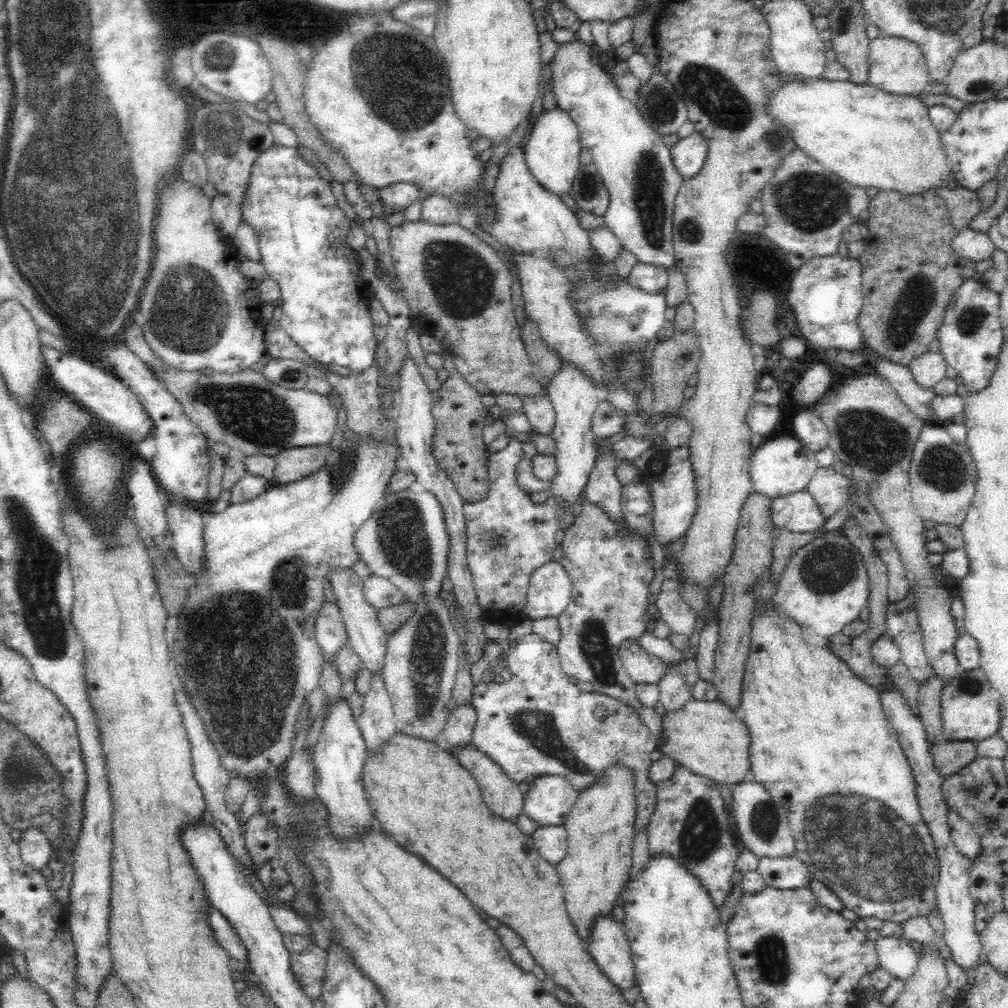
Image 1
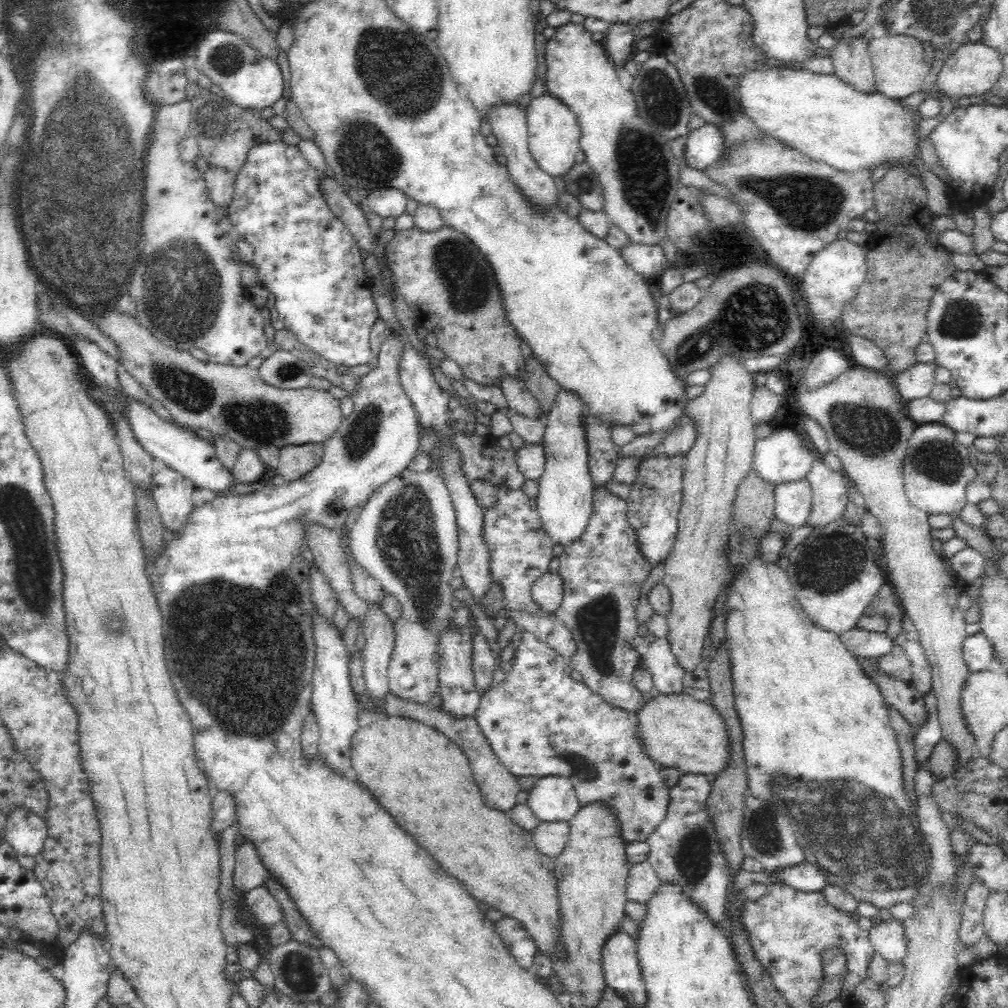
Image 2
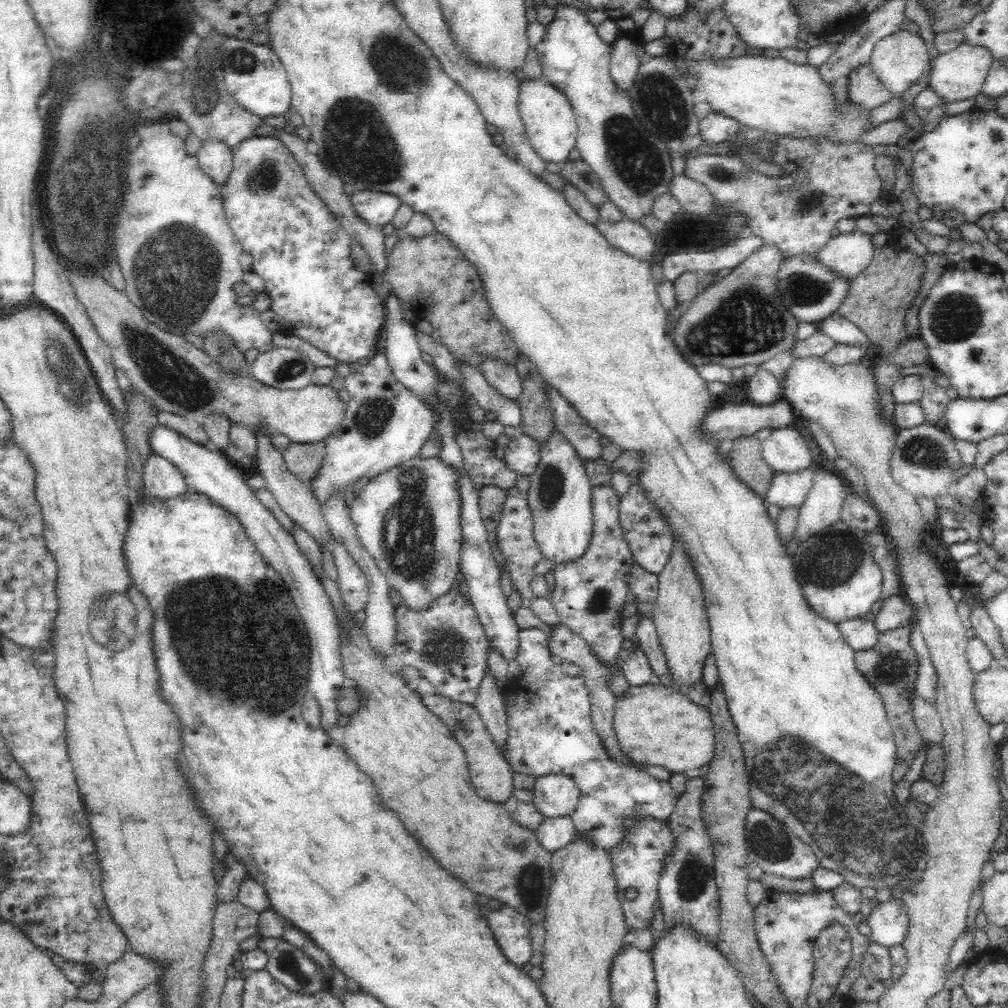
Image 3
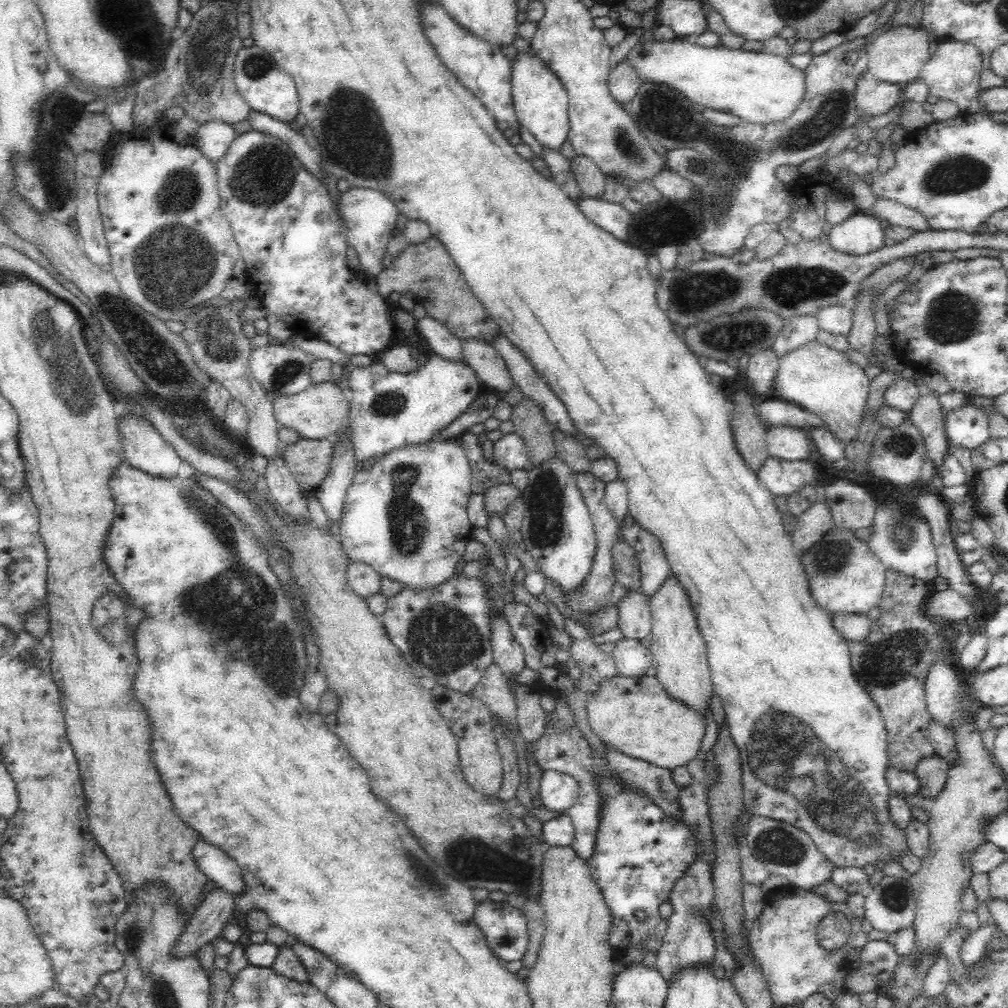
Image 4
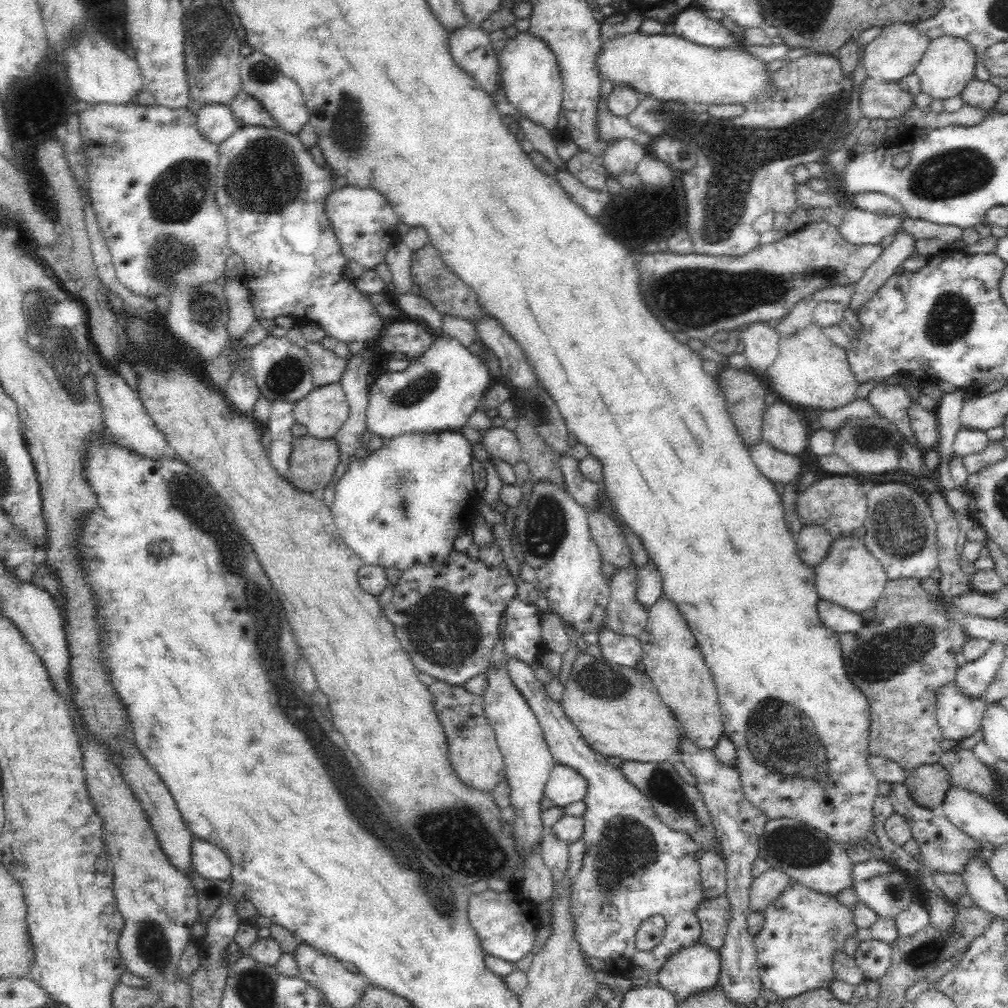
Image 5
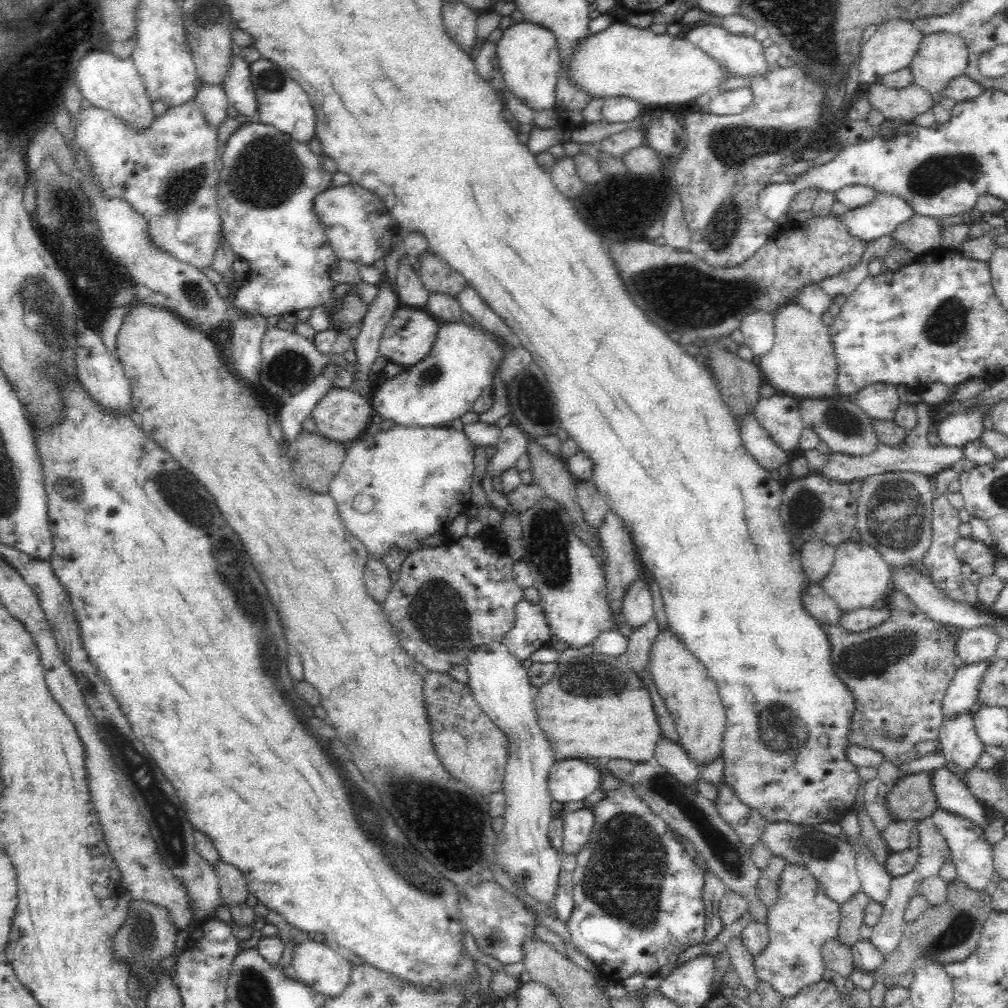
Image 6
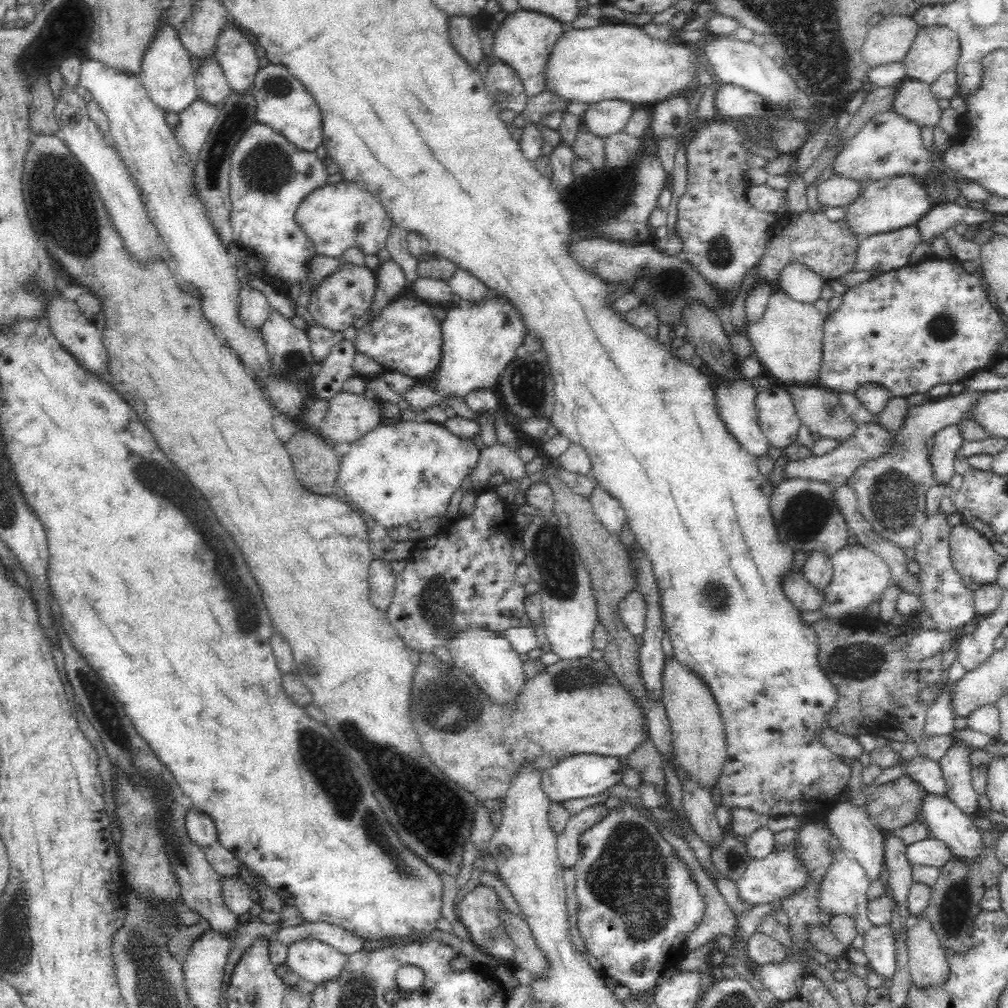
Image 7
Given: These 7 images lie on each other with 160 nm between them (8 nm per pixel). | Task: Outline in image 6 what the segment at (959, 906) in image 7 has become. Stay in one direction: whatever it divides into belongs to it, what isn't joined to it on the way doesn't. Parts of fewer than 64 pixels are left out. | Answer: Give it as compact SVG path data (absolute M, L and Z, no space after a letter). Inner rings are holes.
M959 879L947 886L946 904L929 906L915 922L906 923L896 950L885 955L882 966L871 974L875 981L882 983L887 990L899 986L895 981L903 975L911 974L916 962L960 962L968 958L979 943L981 930L988 922L988 916L994 911L991 894L973 892Z

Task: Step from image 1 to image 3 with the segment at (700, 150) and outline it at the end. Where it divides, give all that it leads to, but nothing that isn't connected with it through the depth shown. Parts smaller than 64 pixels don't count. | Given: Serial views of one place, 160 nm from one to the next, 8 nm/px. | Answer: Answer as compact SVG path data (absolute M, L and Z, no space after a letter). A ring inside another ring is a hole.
M712 111L699 120L699 127L704 145L710 146L732 140L742 125L735 118Z

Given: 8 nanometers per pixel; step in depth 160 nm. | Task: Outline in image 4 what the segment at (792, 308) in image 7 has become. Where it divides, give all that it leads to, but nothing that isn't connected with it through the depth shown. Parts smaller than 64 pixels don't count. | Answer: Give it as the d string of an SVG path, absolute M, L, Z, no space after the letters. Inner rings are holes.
M814 340L804 343L779 360L774 392L780 399L818 416L824 429L828 429L834 438L845 445L858 440L860 436L870 382L866 370L852 362L846 353Z

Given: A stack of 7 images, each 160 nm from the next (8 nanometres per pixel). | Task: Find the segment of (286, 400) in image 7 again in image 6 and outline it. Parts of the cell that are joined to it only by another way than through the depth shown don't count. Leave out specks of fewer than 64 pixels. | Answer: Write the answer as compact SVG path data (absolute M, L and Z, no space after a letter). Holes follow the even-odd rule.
M90 50L76 66L76 84L90 104L120 115L134 128L148 128L156 118L140 73L131 57L120 58L109 50Z

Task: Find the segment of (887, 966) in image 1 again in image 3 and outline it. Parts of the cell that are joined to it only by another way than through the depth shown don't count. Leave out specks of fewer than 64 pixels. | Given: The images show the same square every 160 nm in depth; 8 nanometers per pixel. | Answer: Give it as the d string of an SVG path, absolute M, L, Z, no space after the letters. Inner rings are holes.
M889 899L876 906L867 918L870 940L886 948L902 945L909 928L908 912L903 901Z

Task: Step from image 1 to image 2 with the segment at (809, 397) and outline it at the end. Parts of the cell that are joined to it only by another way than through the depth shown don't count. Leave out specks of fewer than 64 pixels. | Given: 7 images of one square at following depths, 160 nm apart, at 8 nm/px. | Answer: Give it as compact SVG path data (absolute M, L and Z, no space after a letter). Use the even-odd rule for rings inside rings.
M823 348L814 358L811 358L801 381L804 389L812 392L812 390L822 388L824 384L839 378L851 368L846 356L840 350Z

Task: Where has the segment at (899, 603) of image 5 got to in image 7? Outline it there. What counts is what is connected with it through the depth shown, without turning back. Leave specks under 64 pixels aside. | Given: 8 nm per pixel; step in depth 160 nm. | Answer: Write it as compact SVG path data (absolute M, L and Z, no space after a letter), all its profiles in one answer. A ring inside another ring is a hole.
M851 613L840 619L820 619L813 622L812 628L816 631L820 654L818 664L827 673L828 678L837 690L835 706L827 714L827 724L836 732L854 738L862 734L872 734L881 737L879 728L882 725L903 730L916 744L916 754L934 761L939 761L948 746L952 744L950 735L925 736L924 725L927 723L929 702L919 703L919 694L924 687L933 687L951 682L948 668L942 669L942 653L925 658L924 660L910 660L904 653L904 648L910 644L910 639L922 630L916 616L905 620L902 625L893 625L883 621L879 616L864 613Z

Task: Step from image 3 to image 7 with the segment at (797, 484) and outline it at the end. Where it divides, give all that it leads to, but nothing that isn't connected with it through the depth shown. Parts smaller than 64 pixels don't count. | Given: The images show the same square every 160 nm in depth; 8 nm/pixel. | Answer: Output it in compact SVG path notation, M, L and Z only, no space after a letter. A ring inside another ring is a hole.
M738 380L738 382L728 383L727 386L725 382L717 381L714 393L716 393L716 409L718 409L724 425L730 431L732 437L741 445L741 448L755 458L768 455L770 444L760 427L755 408L757 393L751 382L749 380Z

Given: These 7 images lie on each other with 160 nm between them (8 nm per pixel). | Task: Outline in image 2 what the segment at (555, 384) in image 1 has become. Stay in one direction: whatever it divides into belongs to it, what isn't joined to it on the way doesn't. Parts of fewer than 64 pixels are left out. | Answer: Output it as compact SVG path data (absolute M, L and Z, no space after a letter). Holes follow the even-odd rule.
M561 389L547 417L542 446L545 450L545 469L537 480L539 484L538 513L547 535L555 542L568 546L576 540L592 515L594 485L589 473L588 429L584 419L588 407L578 393Z

